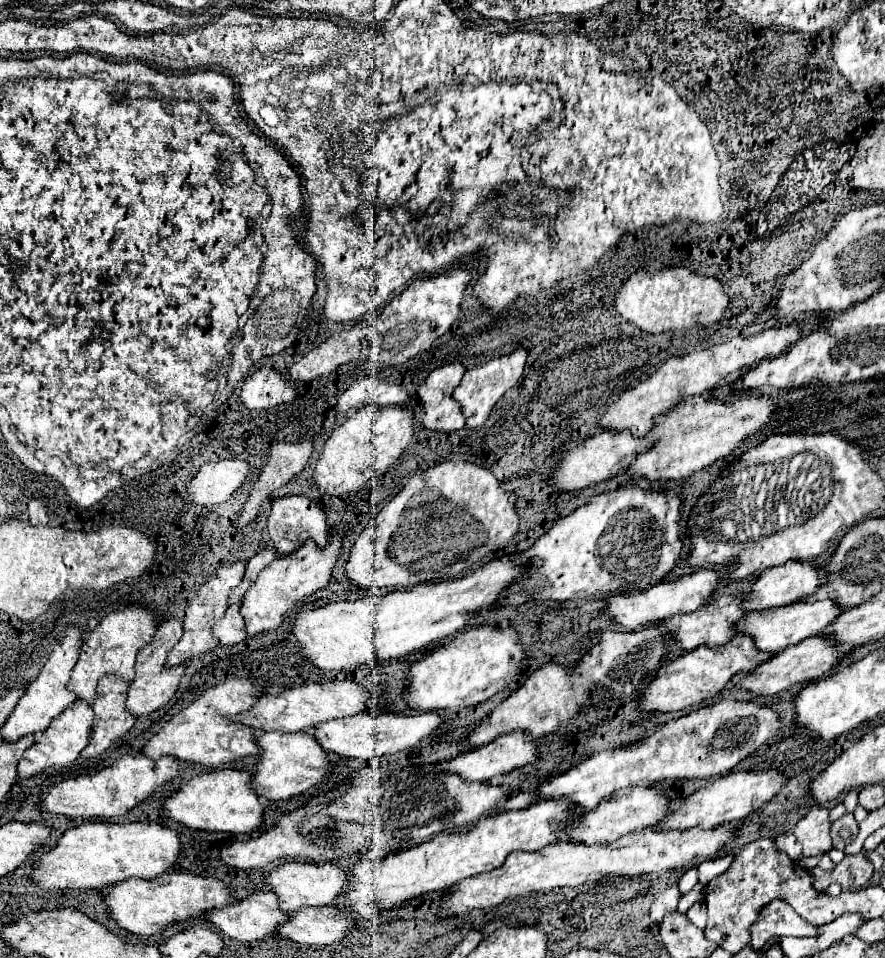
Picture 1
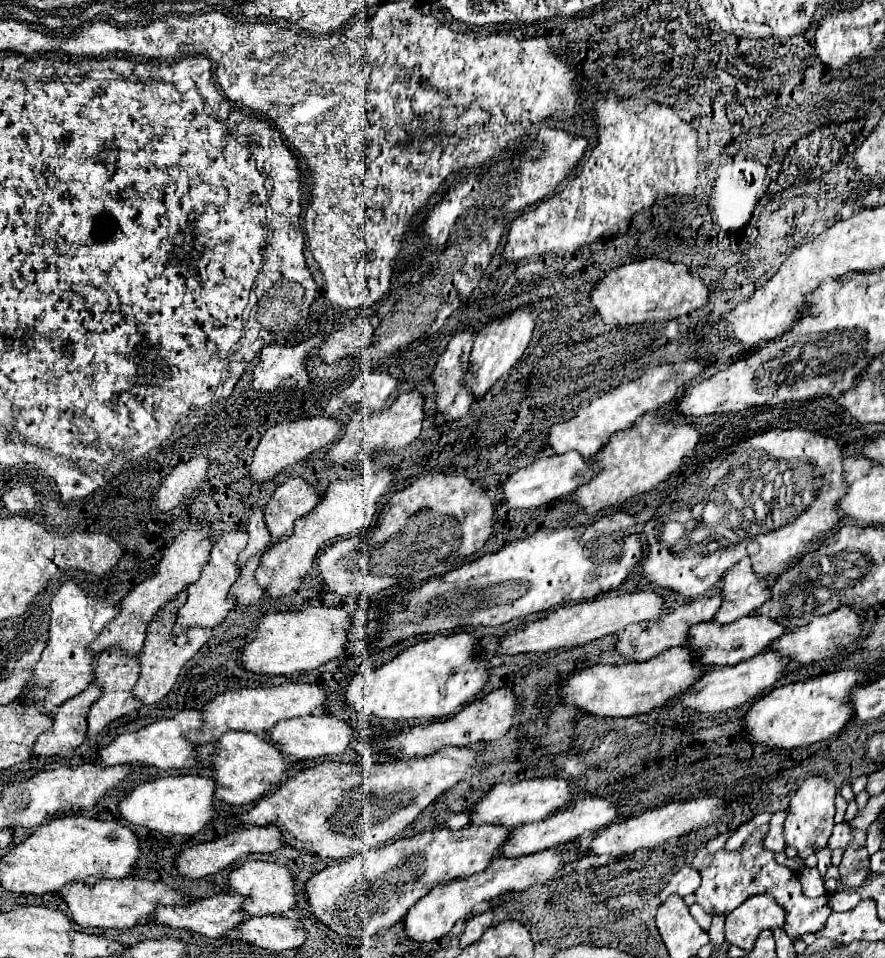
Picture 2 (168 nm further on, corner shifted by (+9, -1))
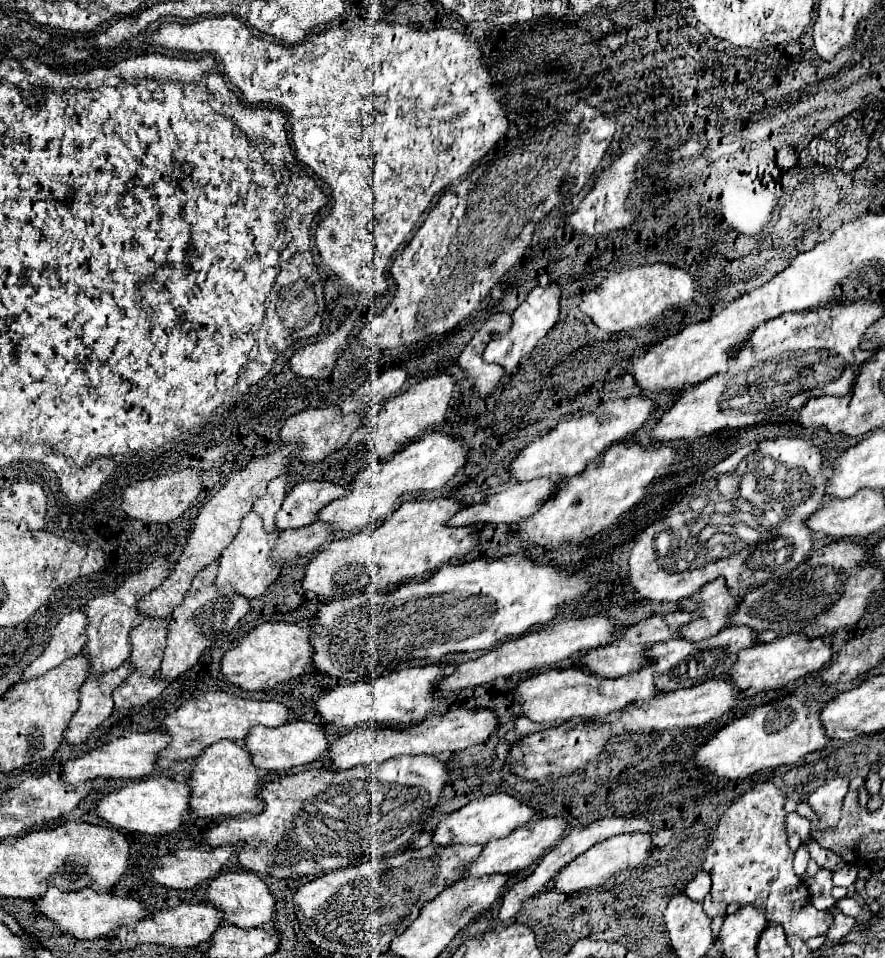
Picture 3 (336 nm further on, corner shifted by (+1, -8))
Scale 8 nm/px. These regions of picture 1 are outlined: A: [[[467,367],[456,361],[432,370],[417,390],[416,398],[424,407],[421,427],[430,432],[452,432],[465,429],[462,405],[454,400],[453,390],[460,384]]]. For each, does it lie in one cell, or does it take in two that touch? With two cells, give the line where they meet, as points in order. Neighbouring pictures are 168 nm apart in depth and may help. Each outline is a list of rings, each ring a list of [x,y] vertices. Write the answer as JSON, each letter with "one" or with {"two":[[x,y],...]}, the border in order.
{"A":"one"}

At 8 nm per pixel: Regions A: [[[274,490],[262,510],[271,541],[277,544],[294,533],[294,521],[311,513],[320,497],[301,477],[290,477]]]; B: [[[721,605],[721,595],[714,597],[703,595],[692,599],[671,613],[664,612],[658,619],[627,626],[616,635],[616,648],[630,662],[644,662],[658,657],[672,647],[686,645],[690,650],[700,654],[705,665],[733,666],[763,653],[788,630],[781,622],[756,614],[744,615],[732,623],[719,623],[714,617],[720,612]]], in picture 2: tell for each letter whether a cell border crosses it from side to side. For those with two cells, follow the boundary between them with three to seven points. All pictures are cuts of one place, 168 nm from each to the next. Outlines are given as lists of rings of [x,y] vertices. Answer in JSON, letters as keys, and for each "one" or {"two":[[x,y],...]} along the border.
{"A":"one","B":{"two":[[714,620],[696,624],[688,632],[689,636],[686,644]]}}

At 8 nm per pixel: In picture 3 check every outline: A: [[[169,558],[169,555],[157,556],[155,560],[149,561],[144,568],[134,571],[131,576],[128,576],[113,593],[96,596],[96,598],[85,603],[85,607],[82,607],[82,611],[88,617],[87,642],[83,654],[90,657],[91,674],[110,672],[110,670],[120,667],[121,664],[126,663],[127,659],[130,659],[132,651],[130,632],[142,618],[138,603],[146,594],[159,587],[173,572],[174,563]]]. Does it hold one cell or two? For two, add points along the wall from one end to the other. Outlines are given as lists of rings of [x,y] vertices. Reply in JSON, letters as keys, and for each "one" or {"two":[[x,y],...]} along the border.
{"A":"one"}

